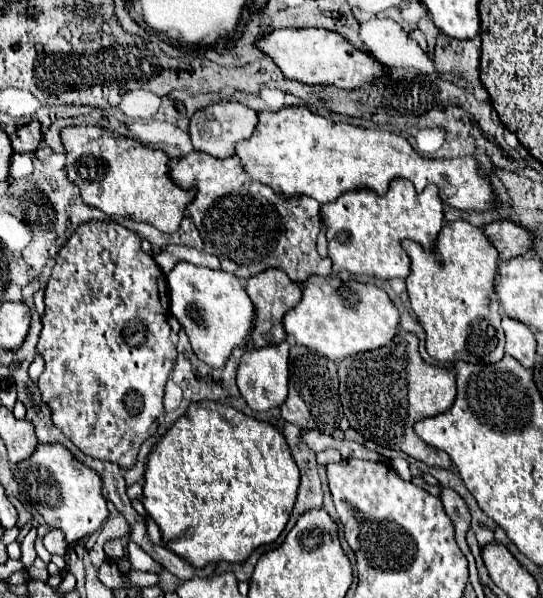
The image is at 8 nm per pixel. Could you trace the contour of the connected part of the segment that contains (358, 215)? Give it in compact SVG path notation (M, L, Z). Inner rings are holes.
M396 180L394 184L390 184L388 194L384 196L374 194L374 190L358 190L358 192L350 190L346 194L340 194L334 202L322 206L320 214L322 214L324 224L328 226L328 232L326 232L328 258L332 260L334 274L340 274L340 272L364 274L364 276L372 276L380 280L406 278L410 274L410 258L402 248L402 240L414 240L422 244L424 250L434 250L438 232L444 226L444 203L439 196L437 186L428 185L422 193L416 194L414 186L406 180Z

